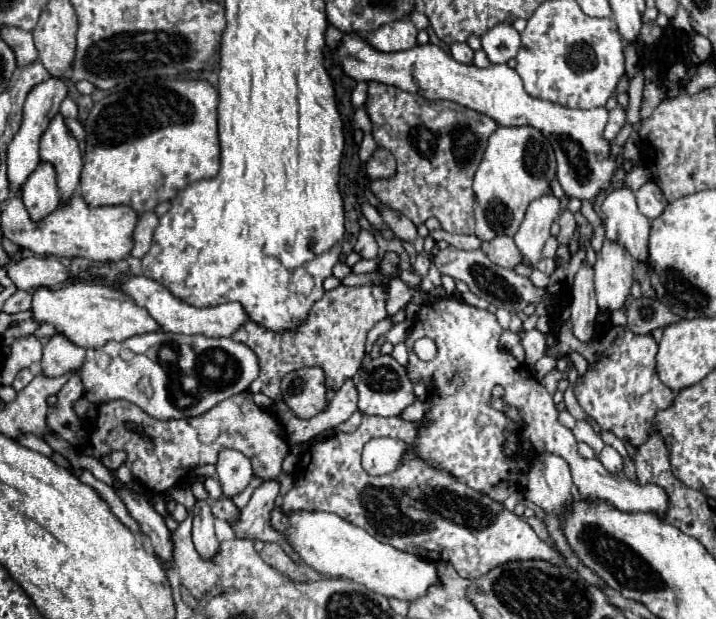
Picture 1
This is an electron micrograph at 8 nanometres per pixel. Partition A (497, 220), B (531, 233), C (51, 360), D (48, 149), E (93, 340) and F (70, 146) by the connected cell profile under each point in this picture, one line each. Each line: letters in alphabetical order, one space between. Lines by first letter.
A
B
C
D F
E

